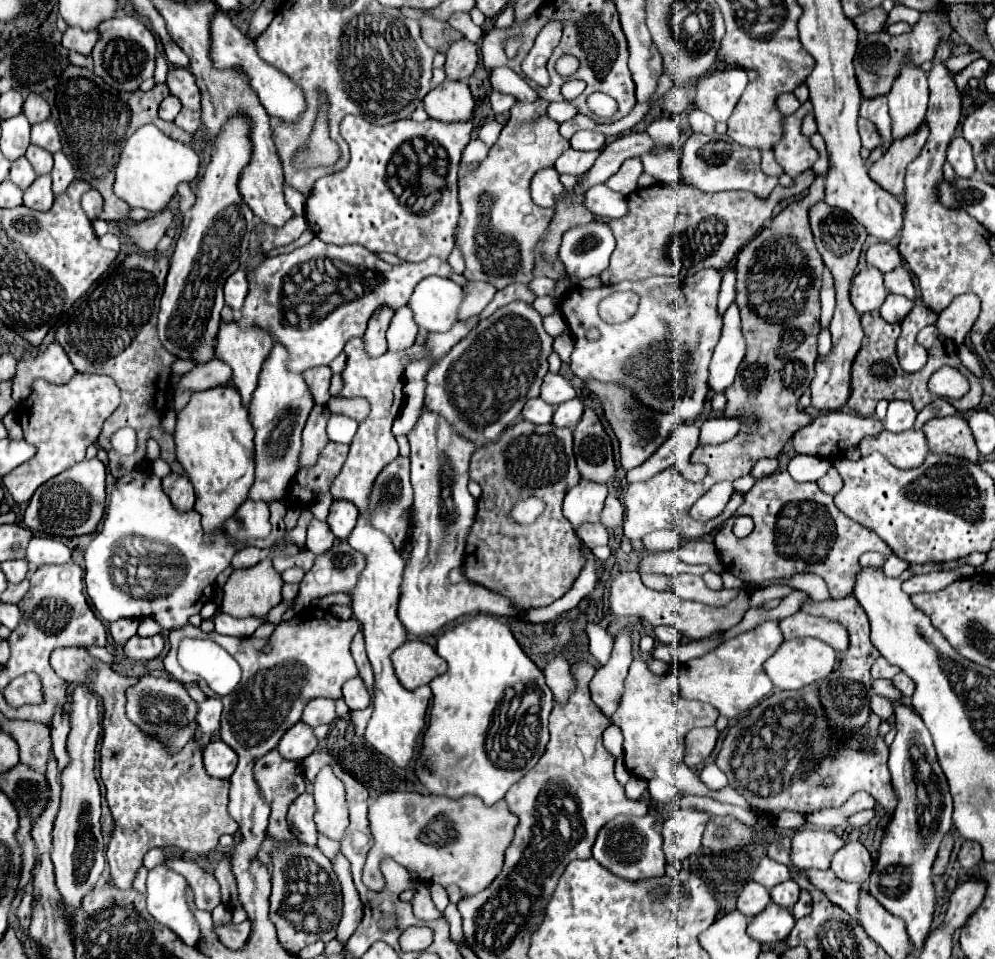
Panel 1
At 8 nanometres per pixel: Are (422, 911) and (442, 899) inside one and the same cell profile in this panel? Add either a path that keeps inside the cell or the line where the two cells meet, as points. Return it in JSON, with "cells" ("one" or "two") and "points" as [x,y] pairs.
{"cells":"two","points":[[426,883],[428,891],[430,891],[432,901],[434,902],[434,905],[437,908],[442,909]]}

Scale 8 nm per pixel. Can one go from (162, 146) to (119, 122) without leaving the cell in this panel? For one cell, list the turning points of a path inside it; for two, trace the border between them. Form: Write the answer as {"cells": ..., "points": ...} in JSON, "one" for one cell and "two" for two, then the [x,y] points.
{"cells":"two","points":[[131,208],[113,190],[116,167],[125,142],[140,127],[154,124],[164,135],[180,143],[191,145]]}

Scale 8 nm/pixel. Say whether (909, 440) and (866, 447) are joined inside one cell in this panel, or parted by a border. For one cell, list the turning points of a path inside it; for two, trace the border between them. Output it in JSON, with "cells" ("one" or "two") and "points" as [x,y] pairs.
{"cells":"one","points":[[887,446]]}

